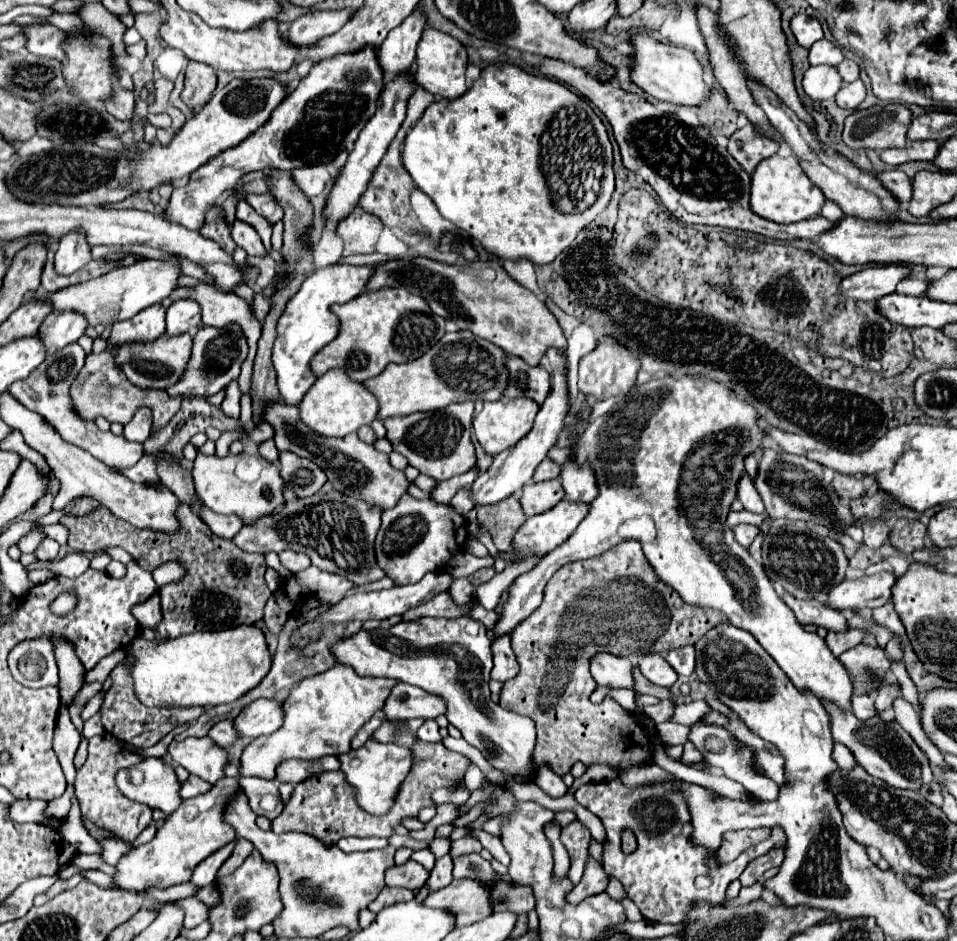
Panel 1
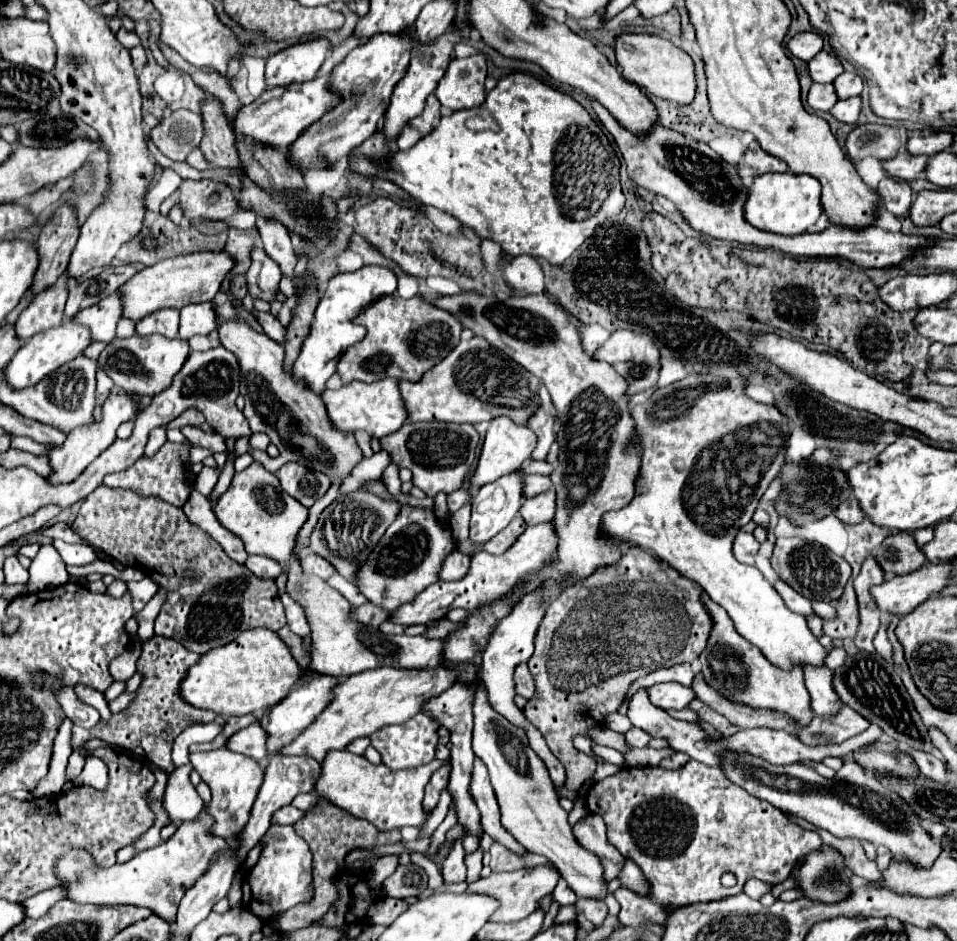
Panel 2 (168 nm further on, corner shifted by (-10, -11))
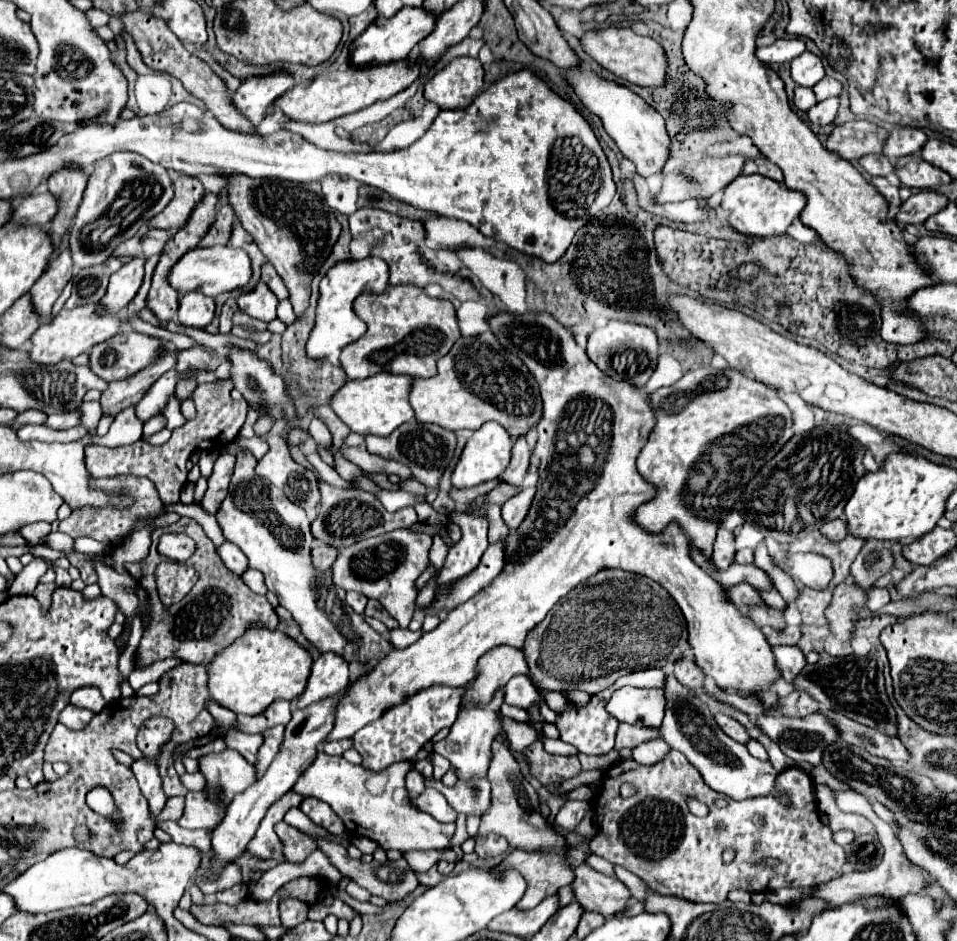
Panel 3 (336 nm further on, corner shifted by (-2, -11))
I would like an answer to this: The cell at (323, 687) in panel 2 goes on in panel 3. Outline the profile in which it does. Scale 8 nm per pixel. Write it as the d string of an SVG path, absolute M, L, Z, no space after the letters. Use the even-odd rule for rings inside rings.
M322 653L314 663L308 677L308 685L300 697L296 697L294 707L304 709L312 703L324 701L338 695L348 687L348 663L334 653Z

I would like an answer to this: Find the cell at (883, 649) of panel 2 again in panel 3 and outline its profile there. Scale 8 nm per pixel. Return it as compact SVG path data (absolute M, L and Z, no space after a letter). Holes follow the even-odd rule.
M873 587L868 592L867 607L876 612L891 601L890 594L885 588Z

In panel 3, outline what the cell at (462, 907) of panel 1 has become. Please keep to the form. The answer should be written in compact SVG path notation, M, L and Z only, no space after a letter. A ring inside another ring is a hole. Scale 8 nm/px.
M588 841L582 845L582 847L572 847L570 849L570 855L568 857L560 857L556 853L544 853L544 851L538 851L538 853L526 853L526 851L512 851L500 865L496 865L492 871L494 875L502 875L506 869L516 869L528 883L526 887L526 893L524 897L516 903L516 909L520 911L526 911L526 909L534 909L542 899L550 897L550 895L556 895L556 891L564 885L568 885L574 875L572 875L572 869L580 863L586 861L586 851L588 851Z

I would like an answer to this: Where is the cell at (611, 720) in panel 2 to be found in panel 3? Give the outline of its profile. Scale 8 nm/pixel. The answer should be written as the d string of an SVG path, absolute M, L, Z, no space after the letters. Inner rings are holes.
M565 691L563 695L572 703L584 707L590 700L590 695L583 691Z

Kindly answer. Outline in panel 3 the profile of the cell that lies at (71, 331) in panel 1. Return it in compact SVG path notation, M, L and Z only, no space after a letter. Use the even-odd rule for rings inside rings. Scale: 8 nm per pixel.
M132 259L130 263L122 265L120 271L116 271L110 277L110 285L106 289L106 295L98 301L98 307L108 311L110 315L118 315L138 293L142 279L144 279L142 259Z

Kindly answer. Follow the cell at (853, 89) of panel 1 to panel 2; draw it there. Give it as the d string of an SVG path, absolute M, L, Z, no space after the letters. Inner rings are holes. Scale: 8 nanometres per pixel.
M860 97L842 99L830 109L830 115L834 115L842 123L856 123L858 113L860 113Z

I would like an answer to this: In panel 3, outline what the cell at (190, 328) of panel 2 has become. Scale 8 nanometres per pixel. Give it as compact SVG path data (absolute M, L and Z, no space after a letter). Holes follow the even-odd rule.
M192 291L190 295L184 295L180 299L178 323L182 327L204 329L206 325L210 325L212 317L214 317L214 299L212 297L198 295Z

